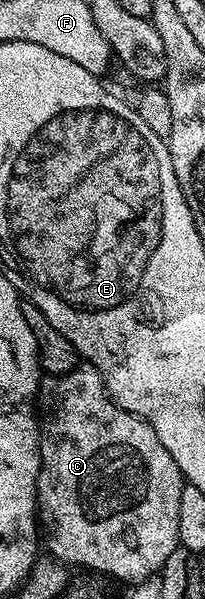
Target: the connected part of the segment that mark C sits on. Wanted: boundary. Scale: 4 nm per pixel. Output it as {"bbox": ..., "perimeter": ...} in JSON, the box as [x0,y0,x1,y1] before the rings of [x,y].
{"bbox":[36,363,184,583],"perimeter":[[[80,363],[67,373],[43,376],[38,382],[36,405],[41,413],[40,459],[42,460],[42,470],[38,476],[38,511],[36,516],[41,532],[44,534],[45,548],[46,545],[50,548],[49,556],[67,566],[83,565],[86,569],[95,569],[98,573],[107,573],[108,576],[115,577],[118,581],[130,581],[129,583],[147,581],[150,577],[161,574],[168,555],[172,555],[172,551],[179,548],[180,491],[184,484],[180,467],[176,467],[176,459],[172,459],[172,455],[168,455],[168,447],[164,447],[164,443],[160,443],[156,431],[152,431],[152,427],[144,418],[124,411],[115,401],[110,400],[110,393],[106,389],[100,371],[96,371],[85,363]]]}

